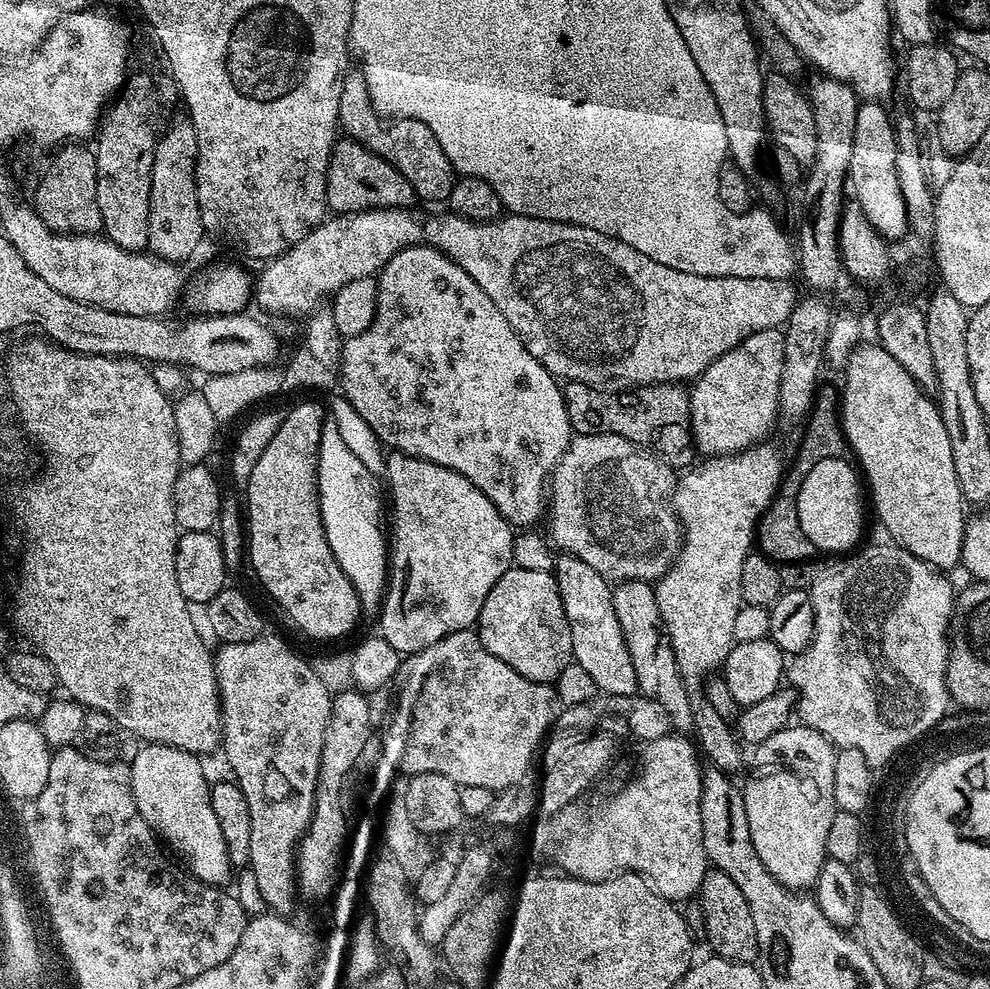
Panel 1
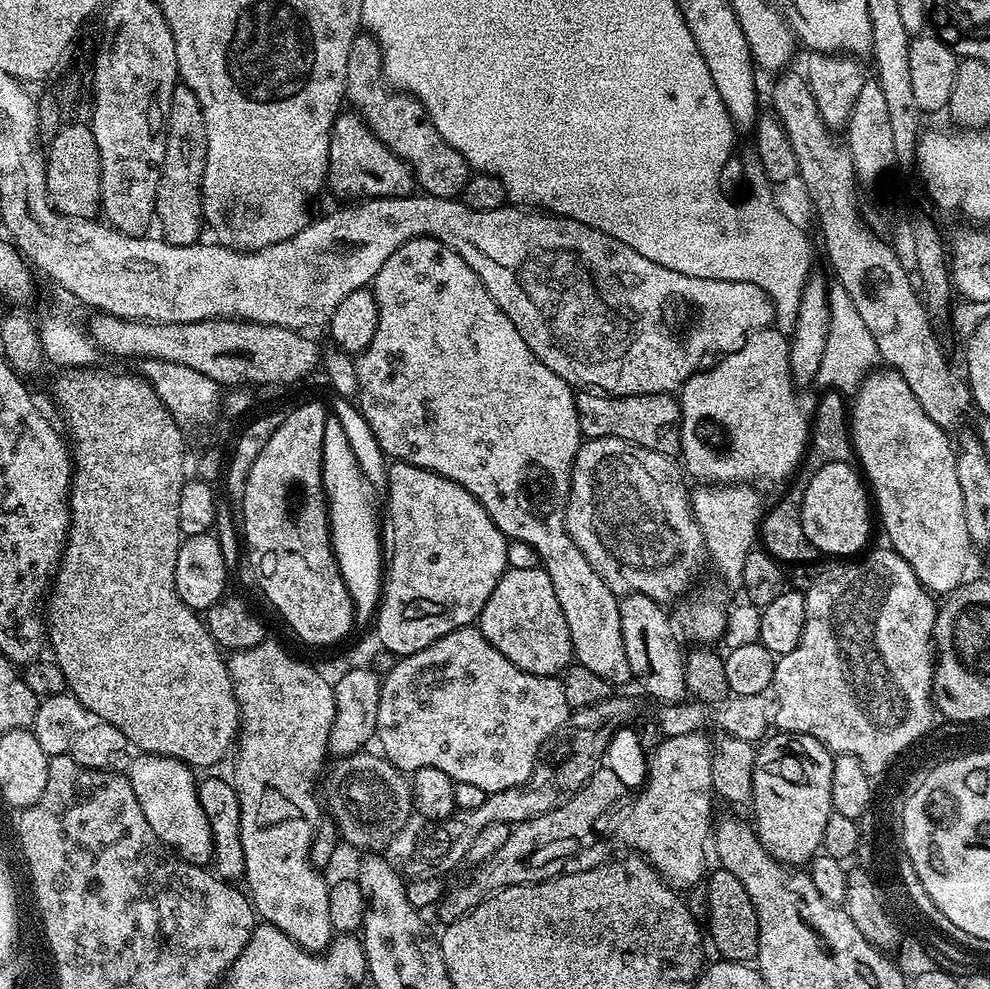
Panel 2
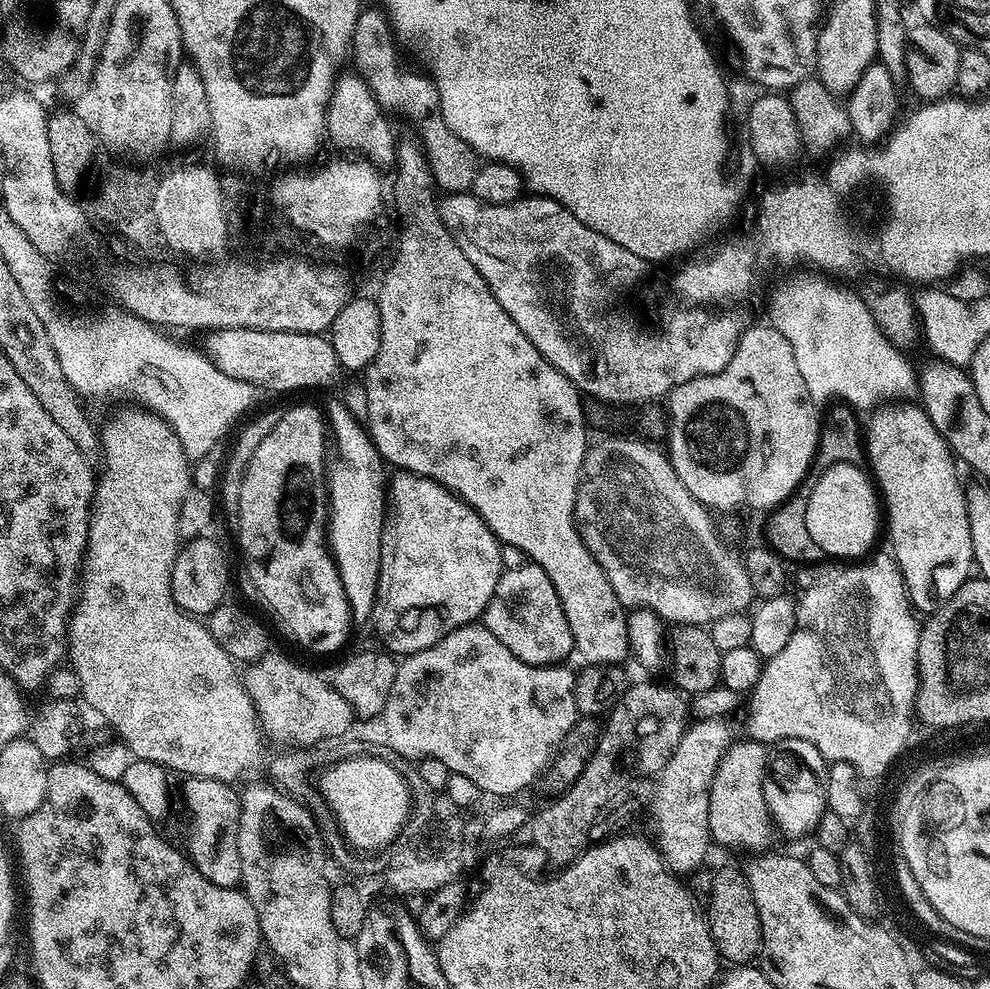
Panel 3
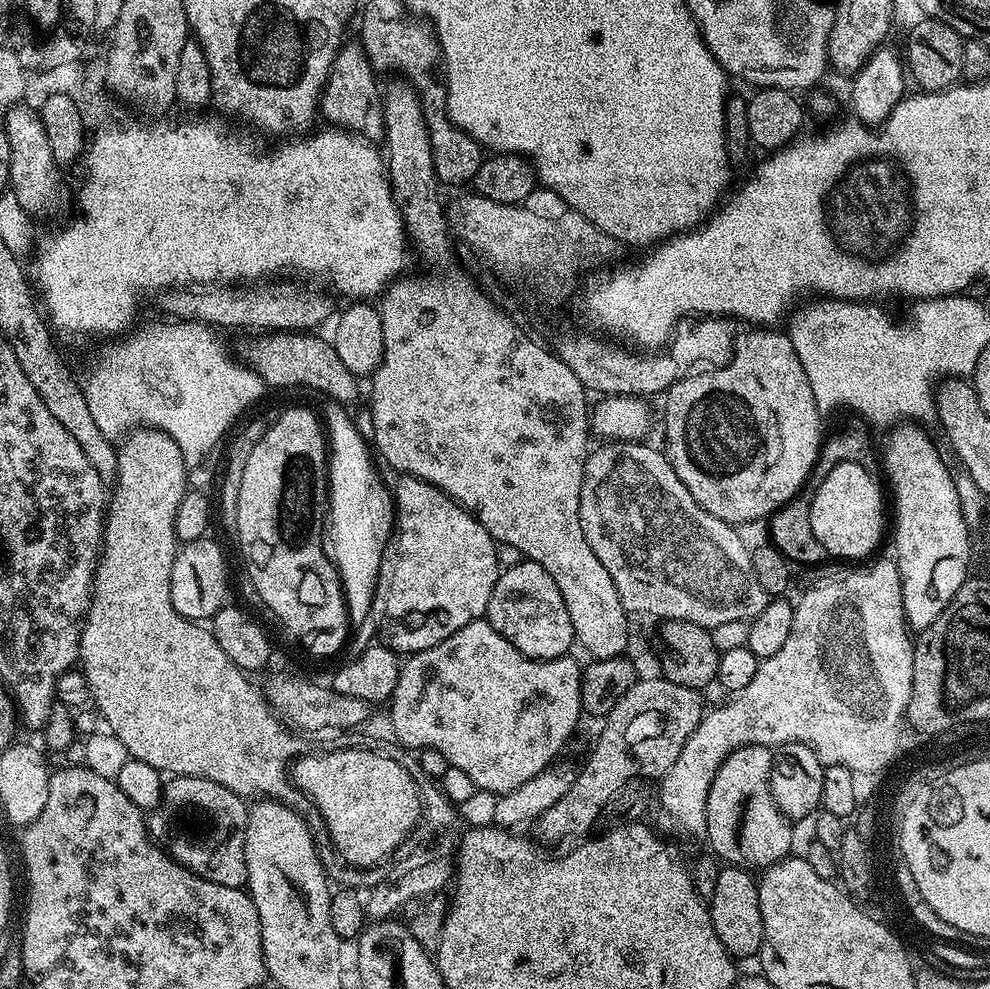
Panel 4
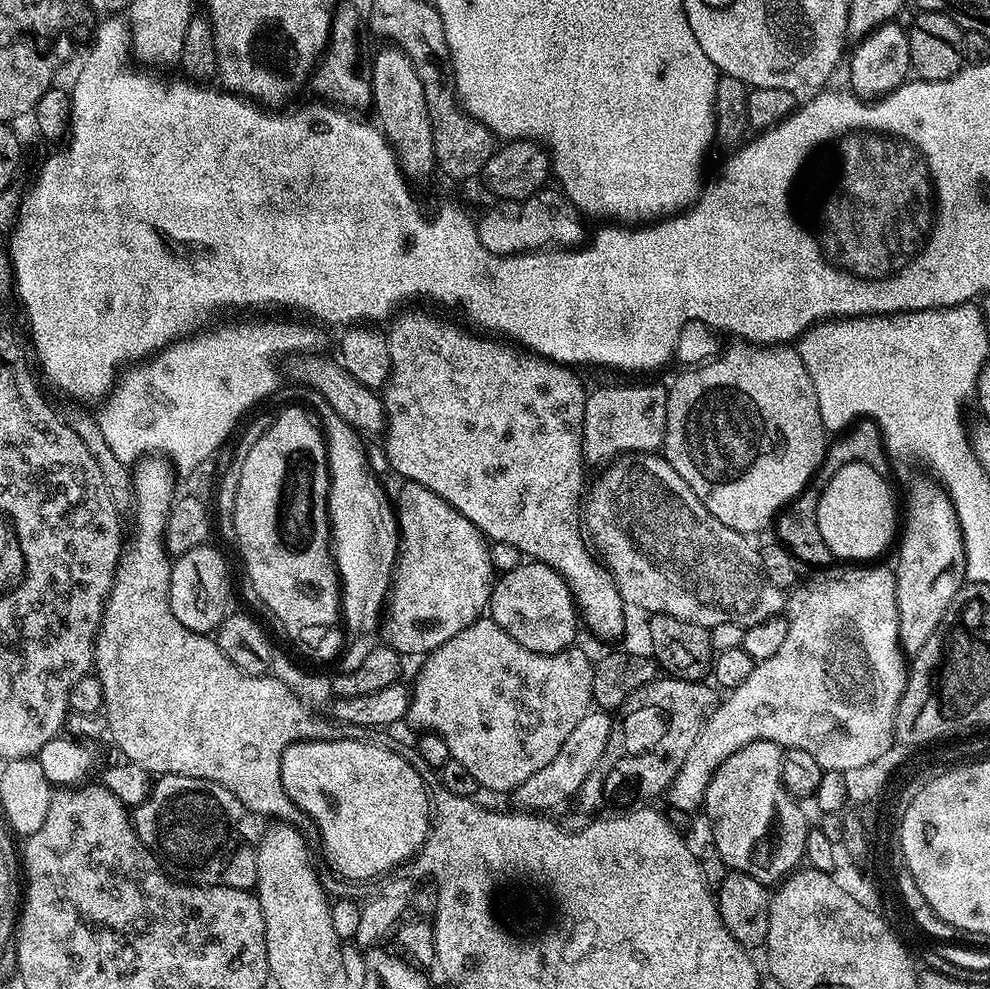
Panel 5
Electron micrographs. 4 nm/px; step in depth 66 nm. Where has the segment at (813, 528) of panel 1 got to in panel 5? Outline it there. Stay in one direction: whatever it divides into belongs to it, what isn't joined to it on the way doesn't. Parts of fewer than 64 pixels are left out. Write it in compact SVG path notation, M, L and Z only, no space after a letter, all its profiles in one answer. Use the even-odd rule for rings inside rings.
M854 462L850 466L842 466L842 470L838 470L838 474L834 474L834 478L830 478L828 485L820 491L820 501L818 502L818 530L822 530L822 538L826 538L826 546L830 546L833 557L844 560L852 560L848 562L872 562L875 556L880 556L888 548L888 543L893 543L894 537L898 532L898 516L896 520L896 504L892 501L892 492L888 489L885 473L874 470L874 466L866 466L862 462Z

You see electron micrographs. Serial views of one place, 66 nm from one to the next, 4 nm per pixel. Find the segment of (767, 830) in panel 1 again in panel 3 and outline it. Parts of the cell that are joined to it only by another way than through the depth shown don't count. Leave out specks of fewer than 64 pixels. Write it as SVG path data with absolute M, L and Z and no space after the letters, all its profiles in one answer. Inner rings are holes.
M777 740L768 758L768 771L764 777L764 798L768 815L775 827L788 836L815 833L816 823L824 817L828 807L824 778L826 761L810 742Z

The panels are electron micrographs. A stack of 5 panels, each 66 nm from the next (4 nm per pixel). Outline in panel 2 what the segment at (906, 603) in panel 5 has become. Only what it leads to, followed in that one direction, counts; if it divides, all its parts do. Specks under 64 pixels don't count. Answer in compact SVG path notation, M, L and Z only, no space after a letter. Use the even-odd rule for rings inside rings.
M887 366L869 372L856 389L854 399L850 404L854 456L857 461L860 459L859 467L870 485L875 511L876 508L880 511L880 520L888 535L887 543L892 551L910 562L910 570L914 570L918 582L927 592L953 592L960 584L965 583L969 575L968 559L972 556L974 545L966 530L962 486L958 486L956 450L953 441L948 441L949 433L927 416L926 410L918 406L918 398L914 398L910 386L906 386L904 379Z

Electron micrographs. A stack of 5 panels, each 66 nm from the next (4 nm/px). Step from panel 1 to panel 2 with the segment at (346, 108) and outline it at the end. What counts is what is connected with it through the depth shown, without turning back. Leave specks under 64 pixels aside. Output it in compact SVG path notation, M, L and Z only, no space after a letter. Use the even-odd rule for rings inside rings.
M358 34L350 46L350 58L346 61L346 82L344 83L344 95L347 103L354 109L356 115L364 119L364 123L378 137L387 148L400 160L403 160L412 170L415 183L421 193L437 196L438 198L456 198L463 193L470 175L470 169L466 158L438 134L434 122L429 118L428 111L422 106L422 102L407 92L393 90L384 78L384 63L378 42L373 36Z

